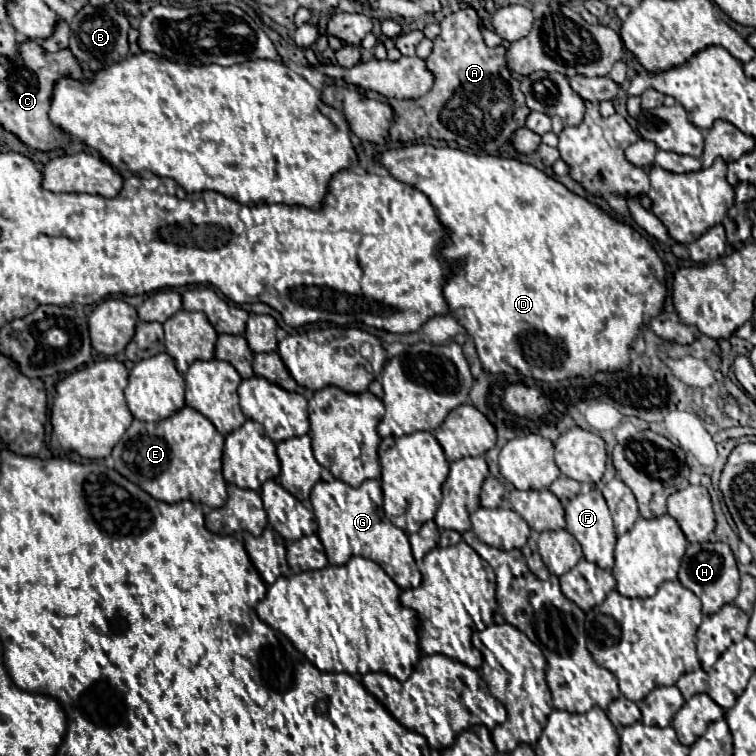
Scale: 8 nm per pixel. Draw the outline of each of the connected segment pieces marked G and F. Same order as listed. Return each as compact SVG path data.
M370 479L360 487L350 487L344 481L316 483L310 495L310 505L318 523L318 537L326 549L328 561L332 565L344 565L350 557L364 557L378 563L398 587L416 587L422 579L412 557L412 547L408 535L392 525L382 509L382 487L380 481Z
M592 489L588 493L580 493L566 505L566 531L576 537L576 541L582 545L582 553L590 563L596 563L602 569L614 567L614 545L616 545L616 533L612 525L610 511L606 507L606 501L598 489Z

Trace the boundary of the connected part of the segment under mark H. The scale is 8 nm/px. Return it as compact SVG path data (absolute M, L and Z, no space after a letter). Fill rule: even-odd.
M706 541L706 543L690 545L684 559L682 559L678 579L686 589L690 589L702 601L704 615L716 613L722 605L732 603L738 595L738 585L740 585L738 567L736 567L736 559L732 555L732 549L722 541L716 541L716 543Z

